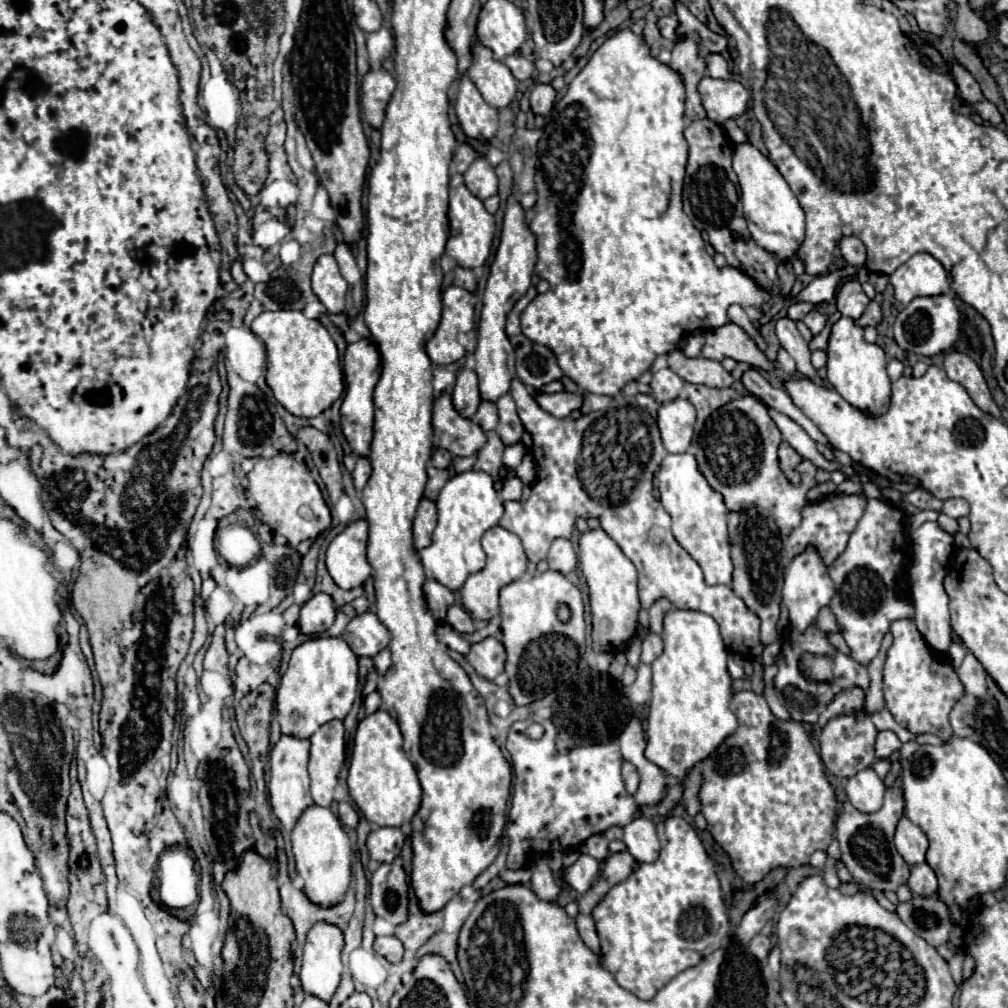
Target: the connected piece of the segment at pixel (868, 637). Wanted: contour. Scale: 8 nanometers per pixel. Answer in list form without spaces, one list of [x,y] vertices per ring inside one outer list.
[[[869,499],[865,513],[847,543],[845,553],[839,555],[837,561],[829,567],[829,575],[833,577],[833,583],[837,589],[835,597],[831,599],[835,619],[841,625],[841,635],[851,649],[851,659],[855,659],[863,667],[867,667],[873,661],[873,657],[877,655],[877,651],[881,647],[881,637],[885,633],[889,633],[889,627],[893,621],[915,617],[915,607],[909,603],[909,599],[895,593],[897,579],[903,575],[903,571],[907,567],[907,557],[901,547],[903,537],[907,537],[905,535],[905,519],[907,519],[907,515],[899,507],[885,503],[885,499]]]

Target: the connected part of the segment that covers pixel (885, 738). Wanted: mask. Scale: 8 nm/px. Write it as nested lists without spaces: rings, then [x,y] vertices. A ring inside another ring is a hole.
[[[881,731],[877,735],[877,743],[875,743],[875,753],[877,759],[887,759],[891,753],[895,753],[901,747],[899,737],[893,731]]]

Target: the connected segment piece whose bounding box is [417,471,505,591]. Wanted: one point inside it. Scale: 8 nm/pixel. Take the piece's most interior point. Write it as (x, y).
(468, 505)

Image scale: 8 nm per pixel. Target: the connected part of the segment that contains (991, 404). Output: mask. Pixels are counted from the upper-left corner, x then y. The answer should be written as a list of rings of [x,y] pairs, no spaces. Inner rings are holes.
[[[949,351],[945,355],[943,369],[949,375],[949,379],[961,383],[967,389],[967,393],[971,395],[971,399],[975,401],[975,405],[981,411],[985,411],[993,417],[1001,417],[1001,411],[991,397],[991,391],[985,383],[985,377],[983,377],[979,365],[969,355],[959,353],[959,351]]]

